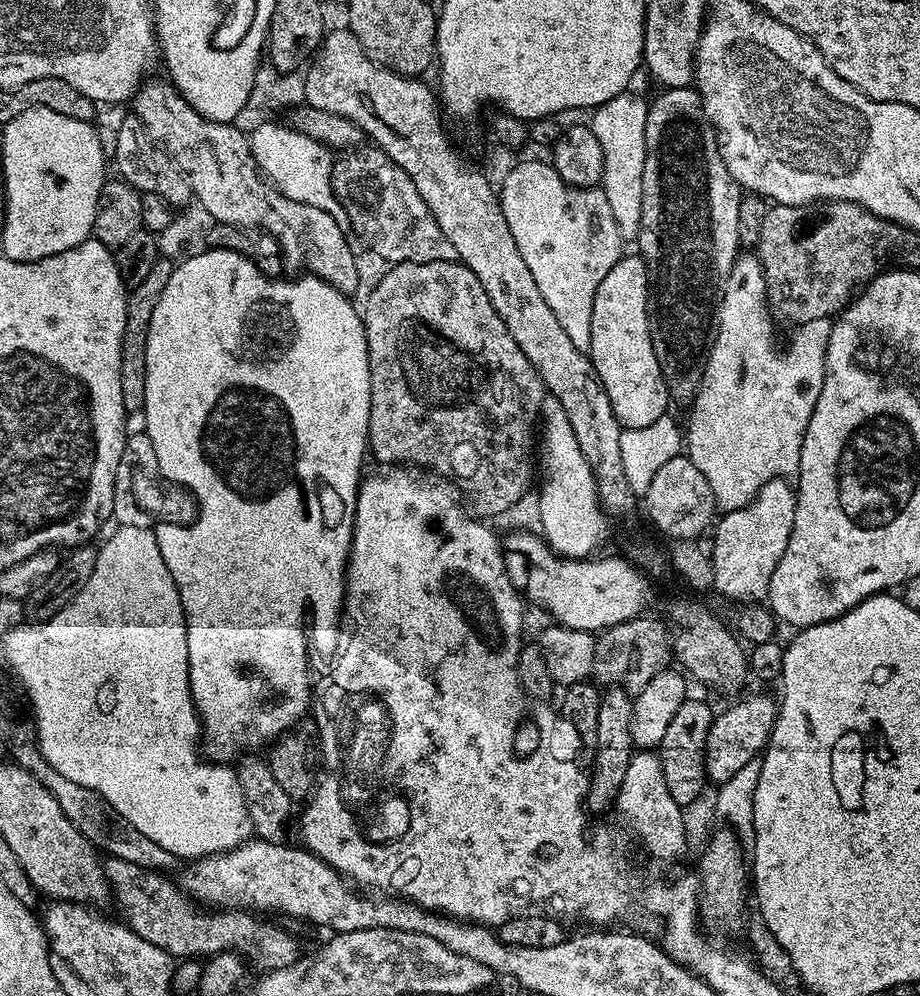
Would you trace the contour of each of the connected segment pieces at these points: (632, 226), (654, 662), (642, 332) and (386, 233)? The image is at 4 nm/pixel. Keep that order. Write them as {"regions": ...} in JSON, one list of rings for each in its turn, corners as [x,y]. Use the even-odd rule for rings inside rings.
{"regions":[[[[625,90],[610,102],[602,102],[591,113],[590,127],[598,146],[602,146],[604,179],[602,187],[606,202],[610,202],[610,214],[618,222],[621,241],[639,241],[642,222],[642,170],[646,166],[646,114],[649,101],[643,100],[633,90]]],[[[641,614],[618,626],[610,626],[596,636],[592,676],[601,685],[623,688],[625,692],[635,694],[641,692],[654,674],[669,667],[673,656],[670,632],[665,621]]],[[[621,255],[620,260],[614,262],[614,266],[610,266],[610,274],[602,278],[602,283],[598,285],[598,294],[594,294],[594,306],[590,314],[590,346],[587,351],[590,353],[594,370],[606,390],[606,398],[610,398],[610,406],[614,406],[614,418],[618,418],[621,429],[650,426],[669,411],[668,387],[658,366],[658,358],[654,354],[654,342],[650,338],[648,271],[643,256]]],[[[375,146],[367,147],[341,155],[344,157],[341,160],[339,157],[332,166],[332,189],[338,202],[342,202],[346,216],[350,218],[351,235],[355,239],[357,236],[374,255],[388,260],[389,265],[456,259],[456,251],[454,246],[450,246],[450,238],[446,238],[438,222],[434,222],[434,214],[430,214],[430,206],[422,202],[422,194],[418,194],[418,186],[410,182],[410,174],[406,174],[406,170],[394,163],[382,149]]]]}

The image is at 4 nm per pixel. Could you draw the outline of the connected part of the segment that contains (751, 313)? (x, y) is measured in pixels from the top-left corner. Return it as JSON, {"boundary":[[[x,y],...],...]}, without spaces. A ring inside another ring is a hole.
{"boundary":[[[752,254],[752,256],[744,255],[737,255],[736,264],[732,267],[730,278],[724,283],[724,296],[720,299],[718,319],[716,321],[716,337],[714,338],[712,349],[708,355],[708,361],[704,367],[704,377],[700,383],[700,388],[690,405],[690,411],[692,413],[688,416],[688,430],[686,426],[686,455],[694,462],[694,466],[698,466],[698,470],[702,470],[706,482],[710,482],[710,490],[714,492],[717,505],[724,512],[733,512],[734,509],[749,504],[758,494],[758,490],[762,490],[762,486],[766,486],[766,482],[781,478],[792,478],[799,473],[800,459],[802,458],[802,442],[806,434],[806,426],[810,422],[810,414],[814,414],[814,406],[818,402],[818,394],[822,394],[824,363],[826,362],[826,354],[828,353],[830,330],[833,325],[831,319],[815,320],[814,322],[806,322],[805,324],[799,325],[793,331],[796,333],[793,334],[792,341],[788,344],[788,349],[783,352],[776,345],[775,338],[772,337],[771,320],[774,320],[774,316],[768,306],[768,287],[764,281],[764,267],[760,264],[760,257],[756,254]]]}

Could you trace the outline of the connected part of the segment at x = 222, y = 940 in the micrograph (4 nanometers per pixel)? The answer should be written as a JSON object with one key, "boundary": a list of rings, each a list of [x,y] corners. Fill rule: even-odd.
{"boundary":[[[118,857],[105,859],[103,865],[108,887],[114,897],[114,904],[116,900],[120,907],[119,915],[123,923],[132,928],[138,938],[146,938],[146,942],[166,950],[173,958],[211,958],[221,952],[235,952],[245,961],[253,960],[260,970],[271,970],[290,966],[302,955],[302,949],[296,945],[290,933],[264,920],[255,920],[251,911],[205,910],[193,903],[173,881],[172,885],[168,881],[170,879],[157,871],[143,869]]]}

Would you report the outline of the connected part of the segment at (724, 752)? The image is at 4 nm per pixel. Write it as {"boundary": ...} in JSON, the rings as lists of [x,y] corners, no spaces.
{"boundary":[[[752,696],[729,706],[725,712],[717,711],[704,739],[704,775],[713,785],[719,786],[751,759],[763,753],[778,715],[778,700],[772,696]]]}

